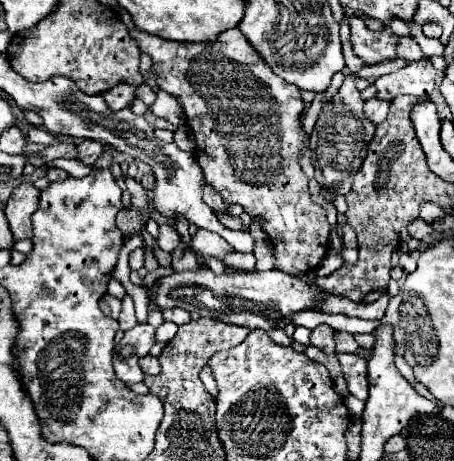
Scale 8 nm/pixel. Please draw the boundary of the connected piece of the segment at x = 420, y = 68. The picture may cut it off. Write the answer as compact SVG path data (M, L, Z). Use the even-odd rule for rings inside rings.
M428 57L420 61L412 61L390 75L378 77L374 83L378 87L376 97L392 101L400 93L408 93L414 97L430 95L434 89L434 77L436 77L436 71Z

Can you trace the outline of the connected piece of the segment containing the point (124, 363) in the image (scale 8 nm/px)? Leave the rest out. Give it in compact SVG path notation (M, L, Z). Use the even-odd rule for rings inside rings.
M144 323L136 325L134 329L128 329L122 341L114 347L114 371L118 379L122 379L124 383L140 383L144 373L138 361L150 353L154 343L156 337L152 325Z

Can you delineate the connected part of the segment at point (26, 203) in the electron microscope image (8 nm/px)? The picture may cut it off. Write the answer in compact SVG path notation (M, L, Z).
M20 183L8 203L6 203L6 219L12 231L14 239L30 239L32 237L32 225L30 225L30 215L36 211L38 205L38 189L30 183Z

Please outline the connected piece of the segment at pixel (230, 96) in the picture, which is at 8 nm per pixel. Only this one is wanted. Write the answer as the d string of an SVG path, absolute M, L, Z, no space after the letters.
M238 27L220 33L216 41L202 43L168 41L156 35L146 35L138 29L134 29L130 35L138 41L138 47L152 57L158 87L176 97L182 105L188 127L192 129L196 141L194 155L204 171L206 183L212 185L226 199L226 203L238 203L250 217L266 219L262 229L268 233L274 245L276 269L286 273L316 269L328 249L330 225L324 209L312 201L308 177L300 167L302 149L308 141L308 133L302 125L304 101L300 97L300 89L274 75Z

